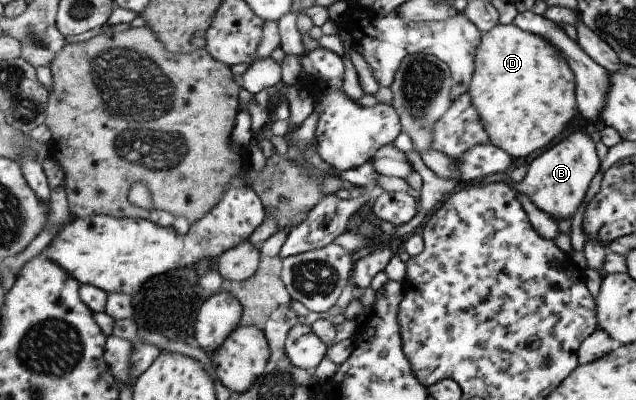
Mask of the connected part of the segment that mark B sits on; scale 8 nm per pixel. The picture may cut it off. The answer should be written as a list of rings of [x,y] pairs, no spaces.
[[[573,129],[573,131],[569,133],[569,137],[565,137],[563,141],[557,141],[557,145],[553,145],[551,149],[547,149],[545,153],[541,153],[539,157],[530,162],[529,171],[521,182],[512,181],[506,173],[495,173],[495,175],[483,177],[479,185],[483,187],[483,185],[507,181],[519,193],[531,197],[537,203],[537,209],[545,211],[555,221],[571,219],[575,211],[579,209],[579,205],[583,203],[591,179],[597,175],[601,167],[597,151],[595,151],[595,143],[585,133],[581,133],[581,129]]]

